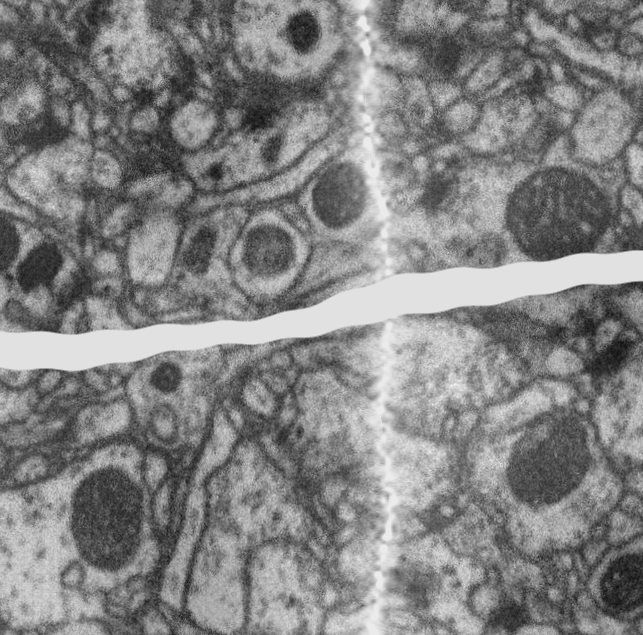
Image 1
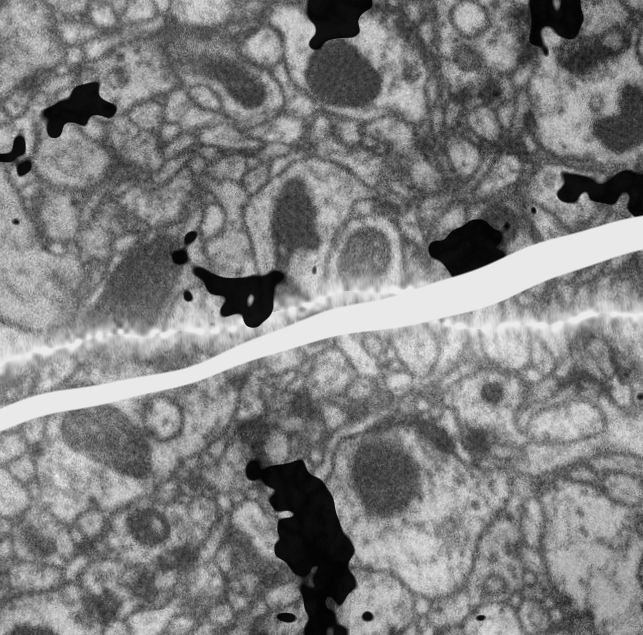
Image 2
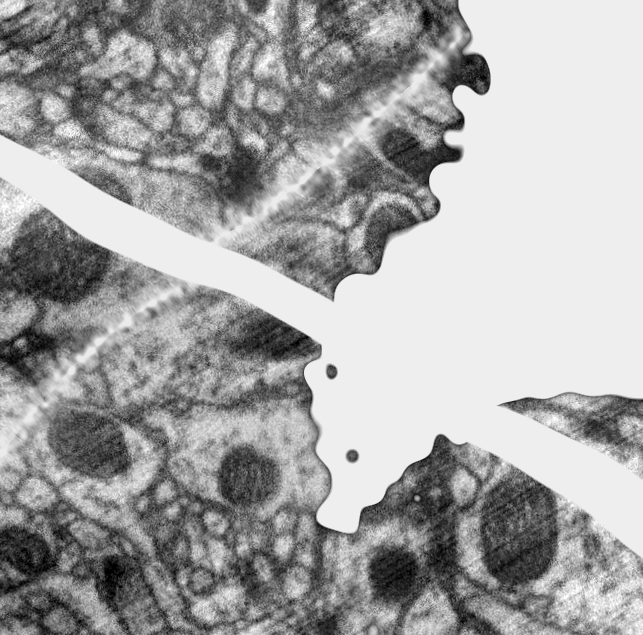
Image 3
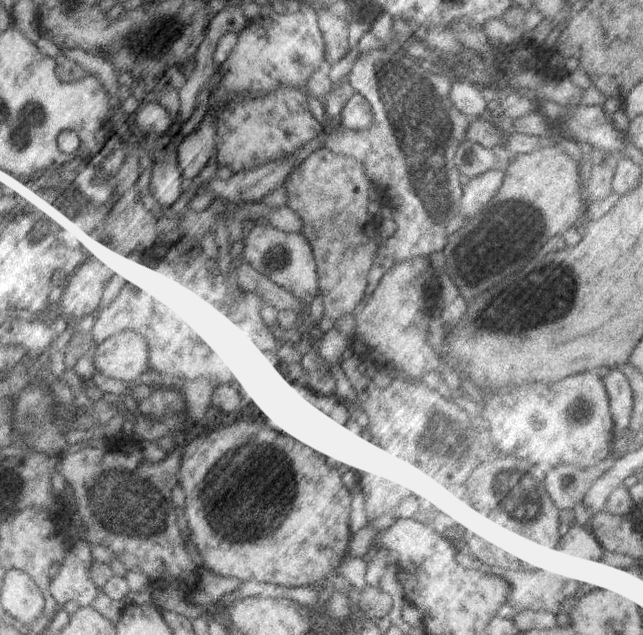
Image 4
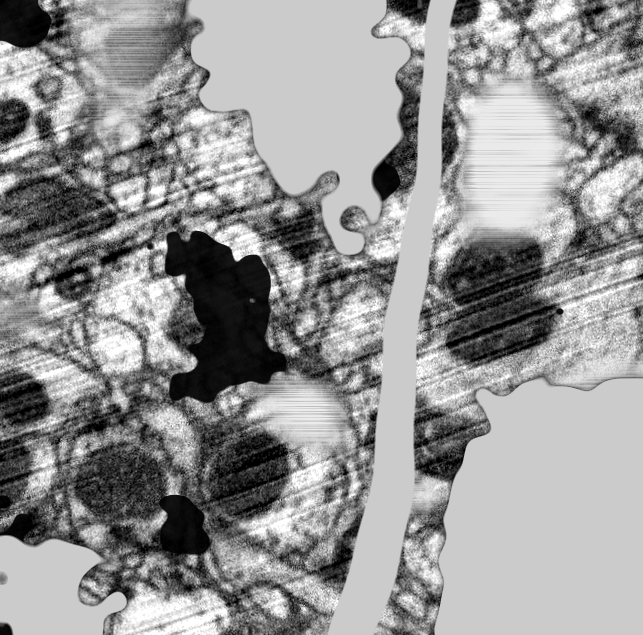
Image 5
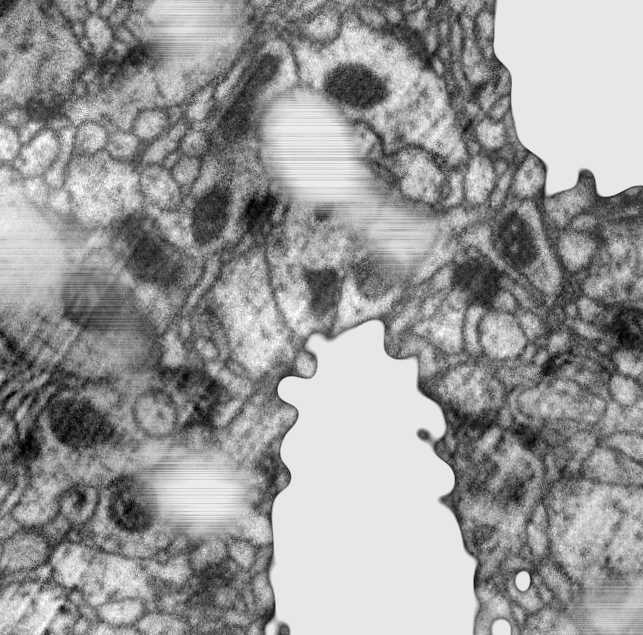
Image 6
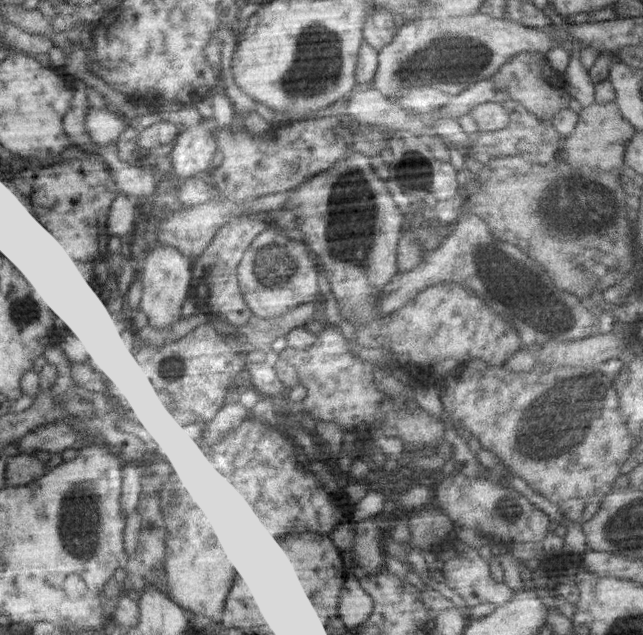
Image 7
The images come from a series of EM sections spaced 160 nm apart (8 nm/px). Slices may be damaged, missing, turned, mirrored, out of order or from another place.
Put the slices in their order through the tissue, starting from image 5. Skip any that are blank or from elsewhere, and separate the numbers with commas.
5, 4, 6, 2, 7, 1, 3

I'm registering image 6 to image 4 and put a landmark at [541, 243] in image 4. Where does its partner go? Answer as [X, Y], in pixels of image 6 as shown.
[111, 259]

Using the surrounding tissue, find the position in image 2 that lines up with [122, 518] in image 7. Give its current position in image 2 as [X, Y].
[522, 527]

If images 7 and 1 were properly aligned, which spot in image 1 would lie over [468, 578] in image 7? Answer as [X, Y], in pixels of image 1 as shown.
[463, 615]

